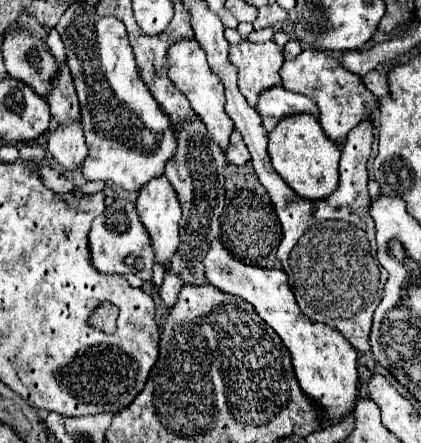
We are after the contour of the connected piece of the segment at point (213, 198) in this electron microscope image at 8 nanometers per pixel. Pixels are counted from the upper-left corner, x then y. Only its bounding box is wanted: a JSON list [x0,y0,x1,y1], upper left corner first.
[165,115,225,283]

